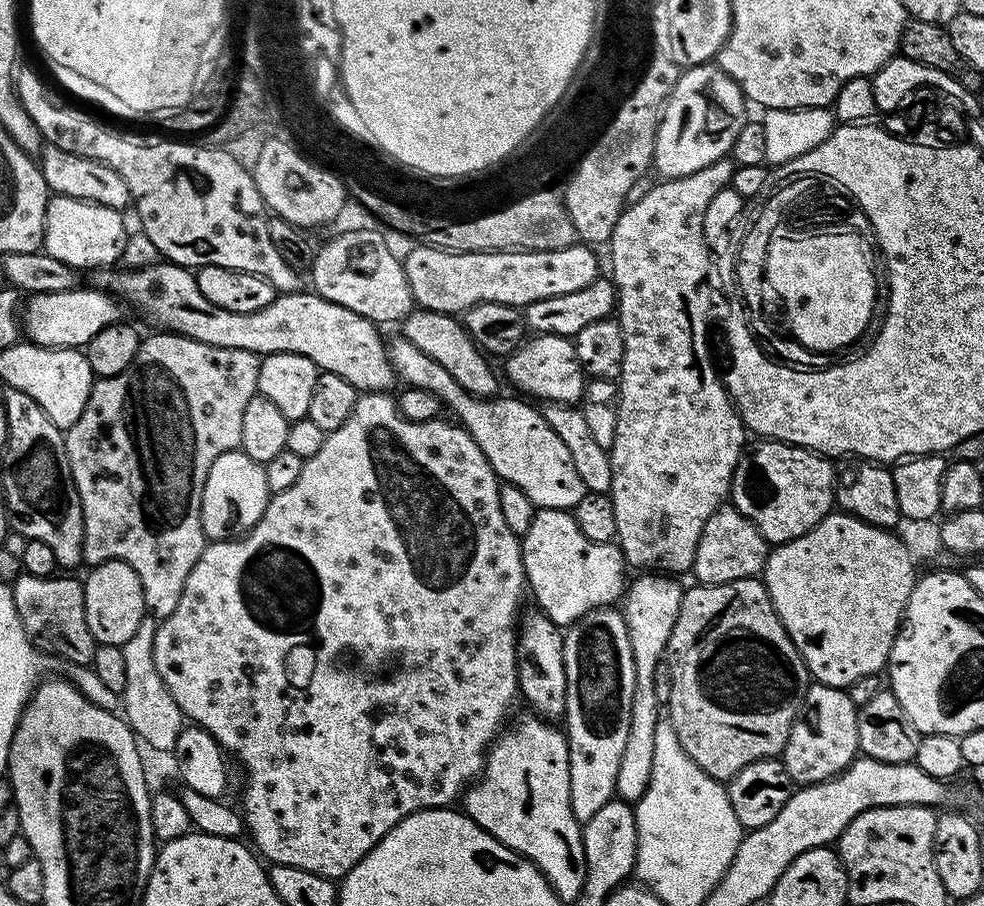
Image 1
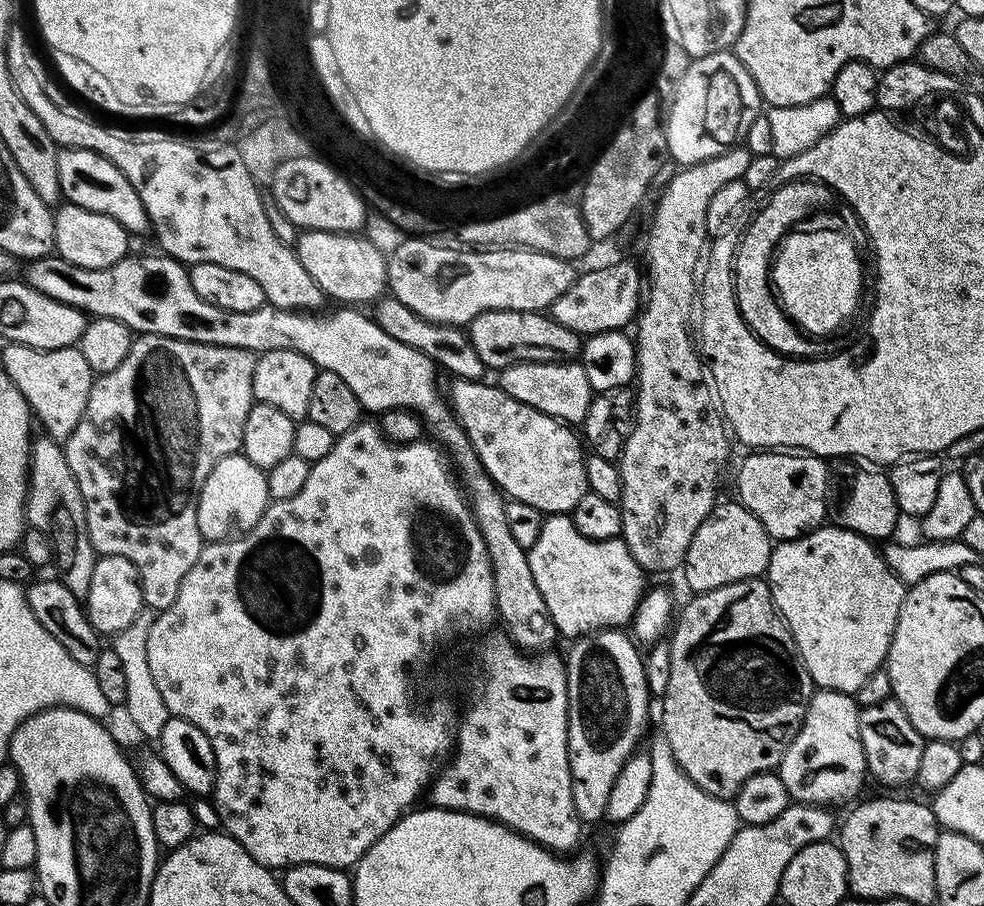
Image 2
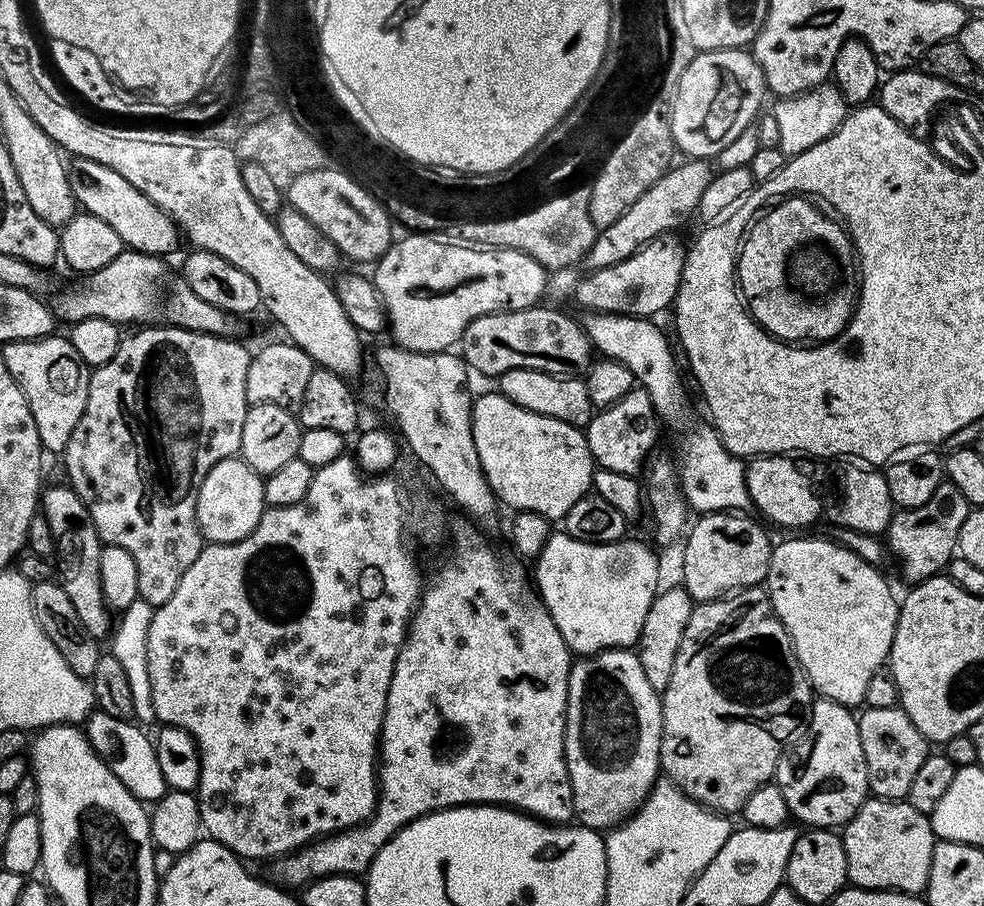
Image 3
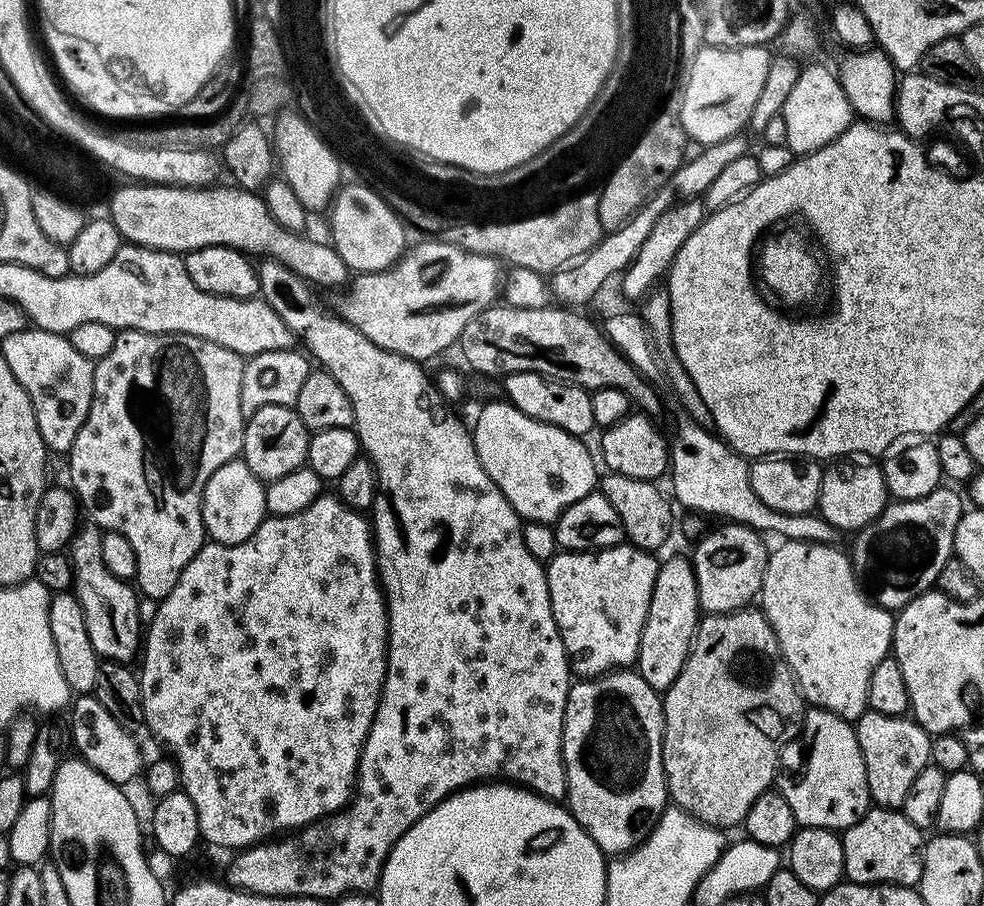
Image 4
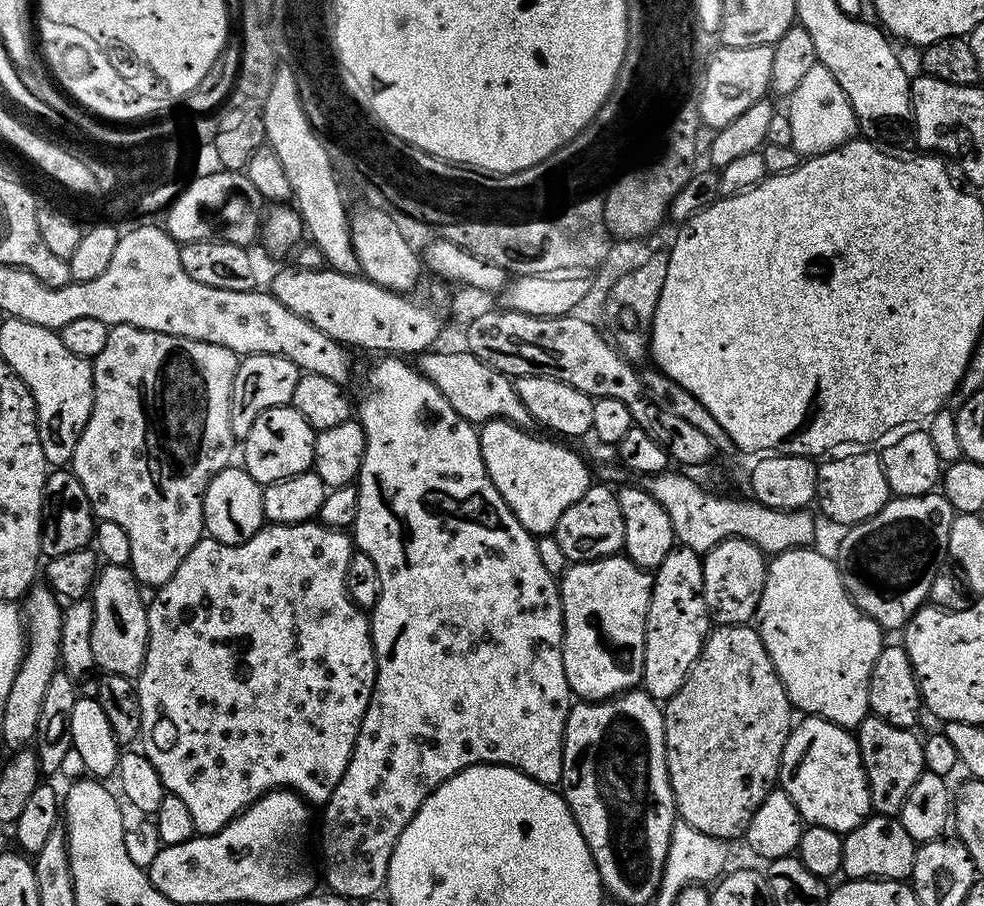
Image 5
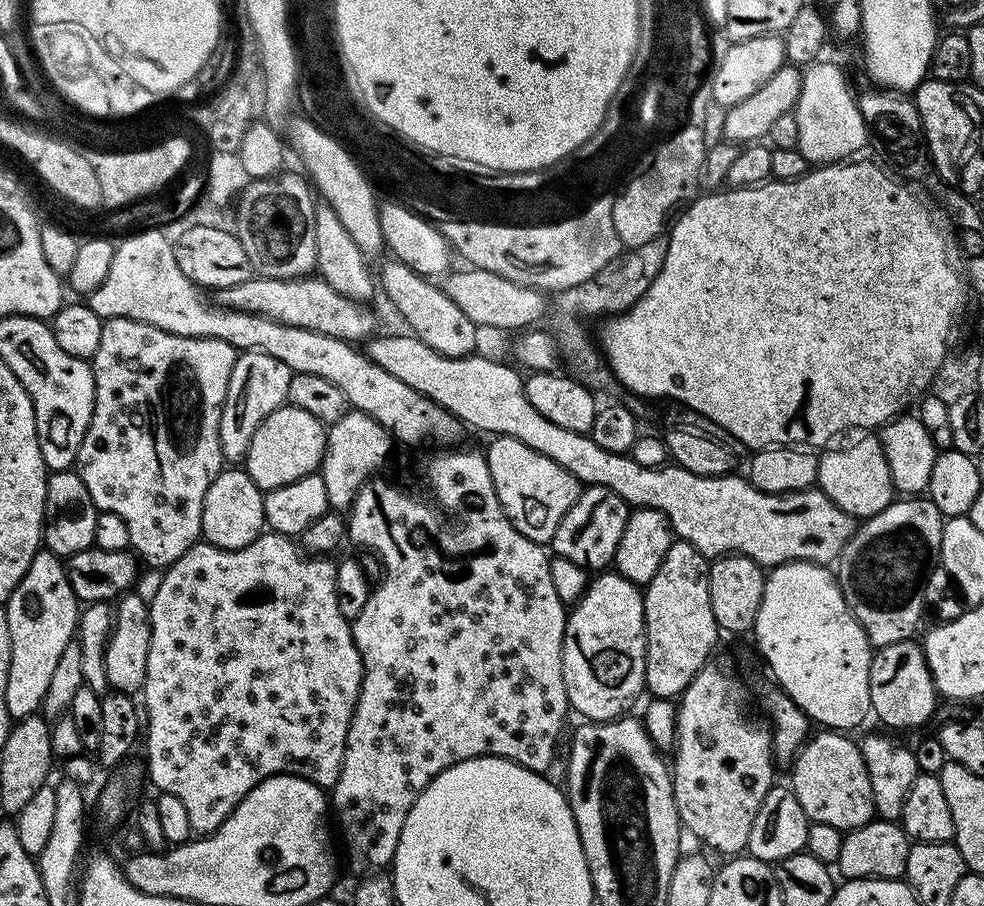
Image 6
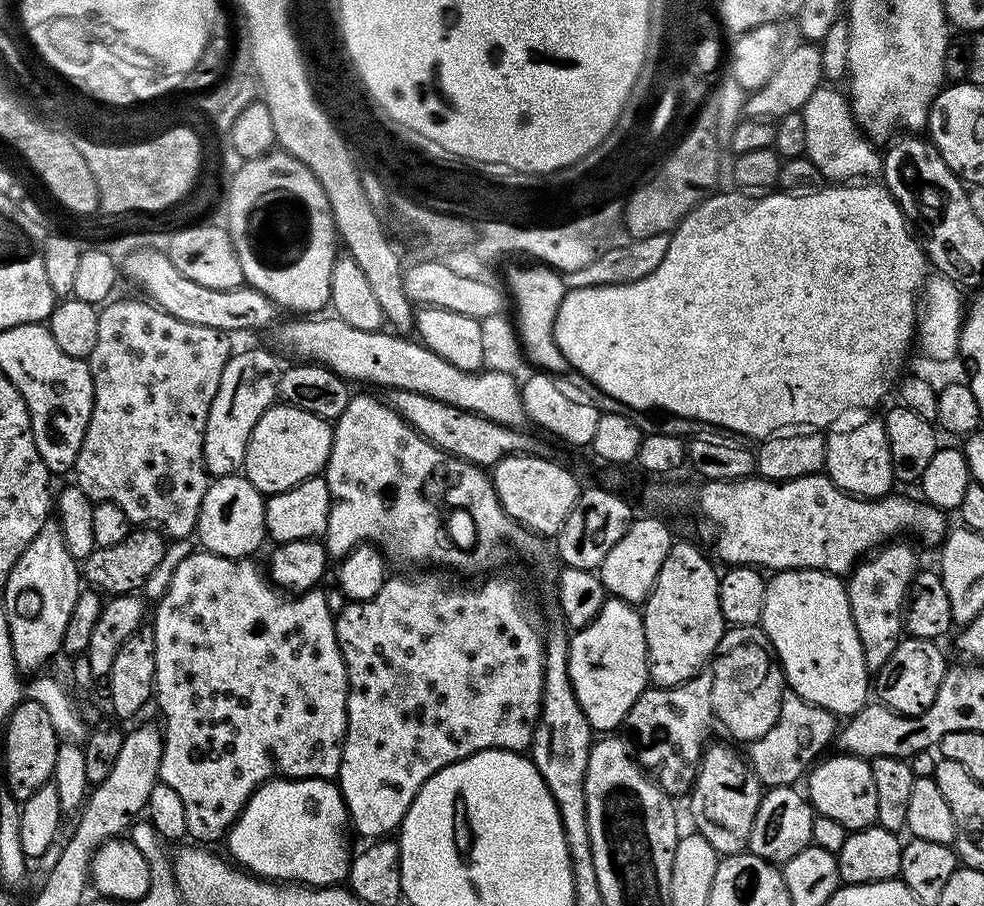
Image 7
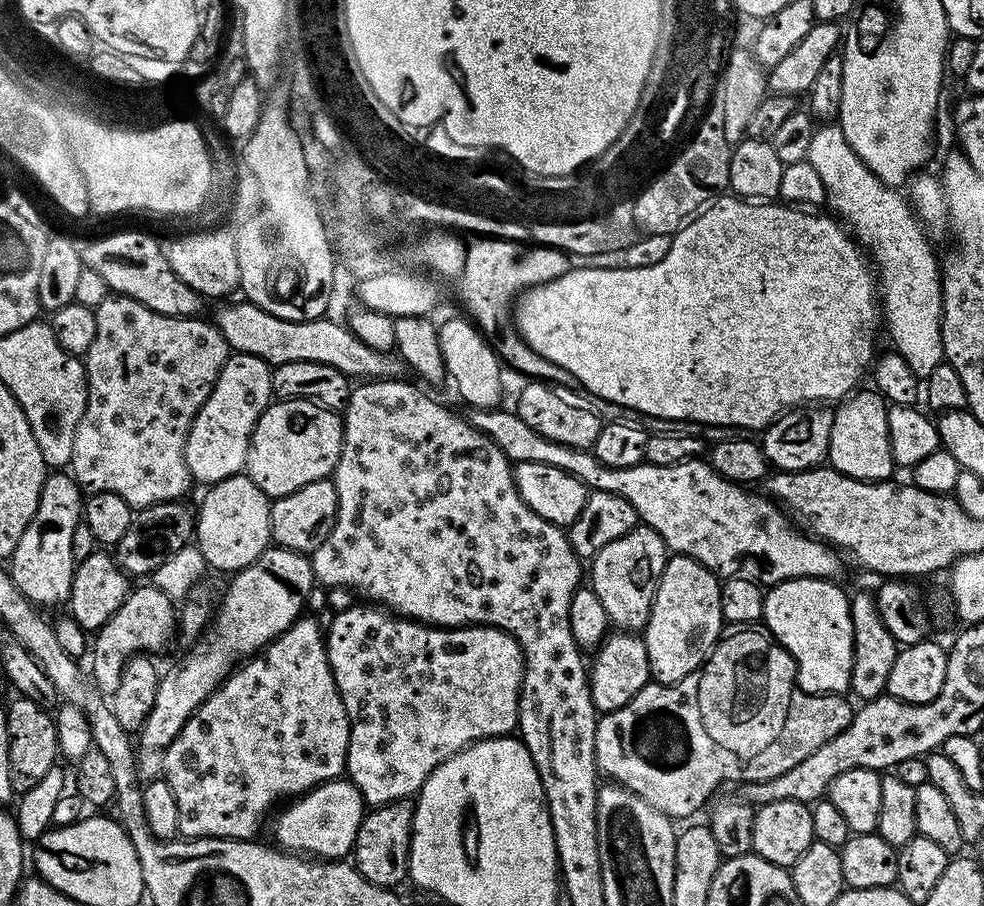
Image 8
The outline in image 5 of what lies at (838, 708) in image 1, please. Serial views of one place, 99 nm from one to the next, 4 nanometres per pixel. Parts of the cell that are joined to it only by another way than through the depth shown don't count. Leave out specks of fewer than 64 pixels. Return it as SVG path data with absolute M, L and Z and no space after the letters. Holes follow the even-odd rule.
M805 715L804 721L797 723L788 736L786 746L780 759L779 787L798 806L800 819L808 824L826 826L830 830L847 834L867 820L872 812L870 790L864 763L858 750L855 735L849 729L840 728L834 722L822 719L821 716Z

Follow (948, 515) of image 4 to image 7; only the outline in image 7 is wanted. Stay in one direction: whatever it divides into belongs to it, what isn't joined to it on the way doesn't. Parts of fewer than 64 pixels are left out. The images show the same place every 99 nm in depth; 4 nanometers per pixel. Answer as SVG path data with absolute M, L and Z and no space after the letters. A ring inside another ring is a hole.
M900 542L889 543L861 559L846 580L850 614L862 642L862 658L872 674L886 666L890 654L894 654L894 650L900 645L905 631L906 597L918 571L915 550L908 544L896 543Z

